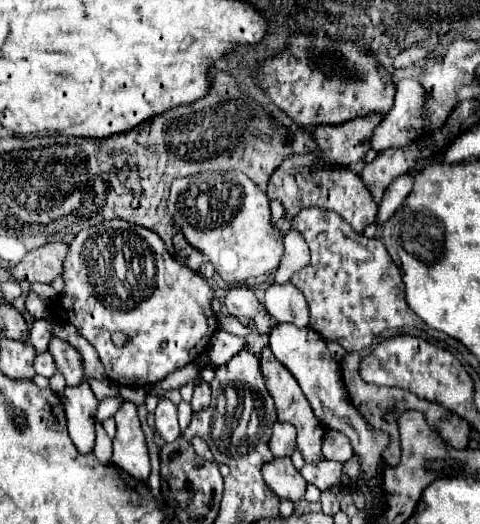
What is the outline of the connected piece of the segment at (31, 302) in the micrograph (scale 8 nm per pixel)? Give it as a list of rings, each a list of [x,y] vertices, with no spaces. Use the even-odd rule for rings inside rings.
[[[30,294],[30,296],[26,298],[26,308],[28,308],[28,312],[32,314],[32,318],[42,318],[42,316],[44,316],[44,302],[42,302],[40,296],[36,296],[36,294]]]

